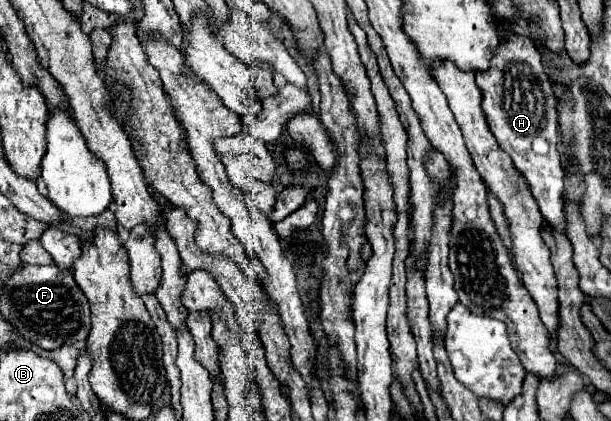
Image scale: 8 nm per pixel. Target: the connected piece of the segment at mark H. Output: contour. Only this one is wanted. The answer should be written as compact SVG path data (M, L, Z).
M510 35L508 41L500 41L492 57L492 67L484 71L484 75L476 75L476 83L482 89L482 109L498 145L510 155L514 167L528 181L530 193L544 219L564 231L564 169L558 153L556 95L544 71L540 51L532 47L532 39Z

